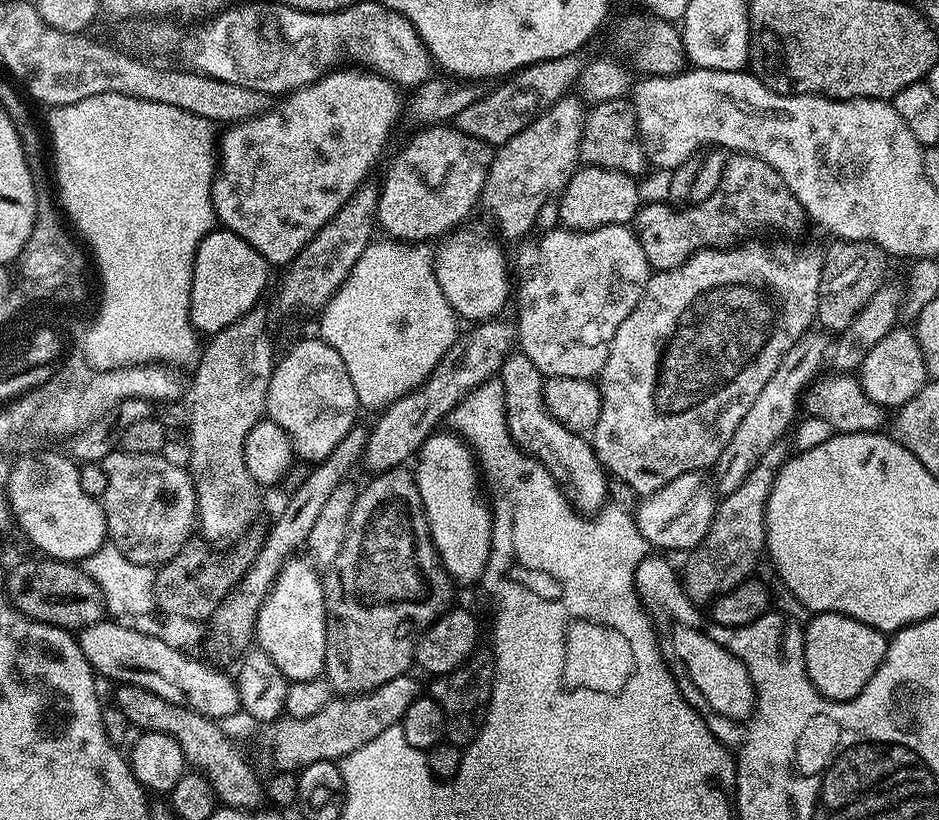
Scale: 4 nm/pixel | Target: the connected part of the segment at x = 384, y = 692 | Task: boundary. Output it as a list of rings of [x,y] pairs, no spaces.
[[[410,674],[392,678],[374,691],[363,692],[356,696],[334,696],[326,704],[325,709],[318,710],[313,717],[306,719],[281,717],[261,729],[260,746],[263,752],[270,758],[272,768],[275,771],[299,771],[306,765],[320,760],[341,760],[349,756],[354,750],[361,749],[366,742],[378,738],[379,734],[394,724],[399,724],[405,716],[410,704],[417,699],[422,692],[419,682]]]

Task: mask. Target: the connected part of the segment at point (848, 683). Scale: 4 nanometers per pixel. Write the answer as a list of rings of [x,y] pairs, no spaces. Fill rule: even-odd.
[[[817,612],[811,619],[803,625],[804,661],[810,682],[828,700],[852,700],[874,678],[874,670],[878,670],[888,649],[889,637],[840,612]]]

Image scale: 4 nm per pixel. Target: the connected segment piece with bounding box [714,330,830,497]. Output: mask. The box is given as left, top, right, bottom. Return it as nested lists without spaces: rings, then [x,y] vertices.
[[[820,330],[805,332],[802,339],[794,342],[794,346],[790,346],[790,350],[782,358],[778,370],[774,370],[774,374],[770,374],[770,382],[766,382],[766,386],[762,386],[762,391],[758,393],[758,398],[754,398],[750,410],[746,410],[742,422],[738,422],[738,430],[734,430],[734,438],[730,438],[730,442],[726,442],[726,450],[722,450],[718,462],[714,465],[714,473],[716,472],[714,487],[721,497],[734,494],[734,490],[738,490],[738,486],[742,486],[746,474],[750,474],[750,470],[754,470],[754,466],[758,466],[762,454],[766,454],[766,450],[770,450],[770,446],[774,446],[785,437],[797,419],[796,408],[798,412],[802,404],[802,389],[813,378],[821,375],[820,367],[826,364],[829,352],[829,337]]]

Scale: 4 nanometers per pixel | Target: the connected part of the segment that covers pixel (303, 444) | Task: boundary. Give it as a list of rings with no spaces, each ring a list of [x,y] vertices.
[[[319,338],[300,340],[284,357],[275,361],[268,387],[267,419],[274,421],[286,434],[292,443],[292,451],[301,461],[319,462],[324,460],[346,434],[358,422],[358,405],[354,394],[354,382],[350,382],[350,370],[346,370],[346,362],[330,346]]]

